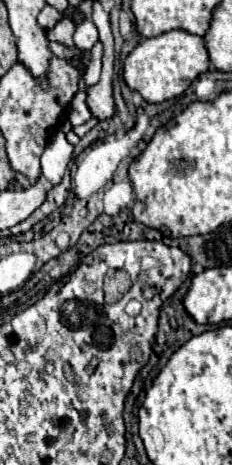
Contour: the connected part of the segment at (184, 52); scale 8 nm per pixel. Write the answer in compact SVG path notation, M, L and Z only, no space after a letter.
M168 31L158 37L142 39L124 61L124 81L132 91L138 91L148 103L162 103L184 93L190 83L210 69L210 59L204 39L186 31Z

